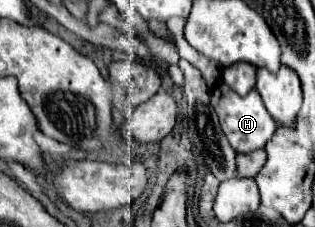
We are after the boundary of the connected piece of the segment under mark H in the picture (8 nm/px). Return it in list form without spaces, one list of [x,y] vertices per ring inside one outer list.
[[[217,83],[211,89],[211,105],[219,115],[219,123],[221,129],[227,137],[227,141],[231,143],[231,147],[237,153],[251,153],[255,149],[263,149],[265,143],[269,141],[269,137],[275,133],[277,123],[273,121],[273,117],[269,115],[269,111],[265,109],[261,95],[257,93],[257,89],[253,89],[251,93],[247,93],[245,97],[239,97],[237,93],[233,93],[233,89],[229,89],[225,83]]]

